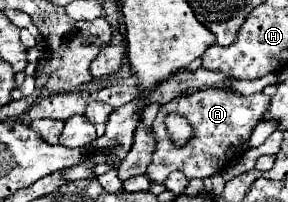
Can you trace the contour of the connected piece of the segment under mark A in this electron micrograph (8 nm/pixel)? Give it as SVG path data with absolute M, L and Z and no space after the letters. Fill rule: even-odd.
M208 87L208 89L200 89L194 93L176 97L170 103L162 105L152 123L152 131L156 137L156 151L146 171L148 179L156 183L164 183L172 171L182 171L186 179L194 179L194 177L204 179L204 177L222 173L236 159L236 155L242 153L242 145L250 139L252 129L260 123L260 113L268 109L268 101L270 97L264 93L242 97L228 87ZM168 113L184 115L194 127L196 137L188 145L184 145L182 151L170 151L170 139L164 129L164 117Z

